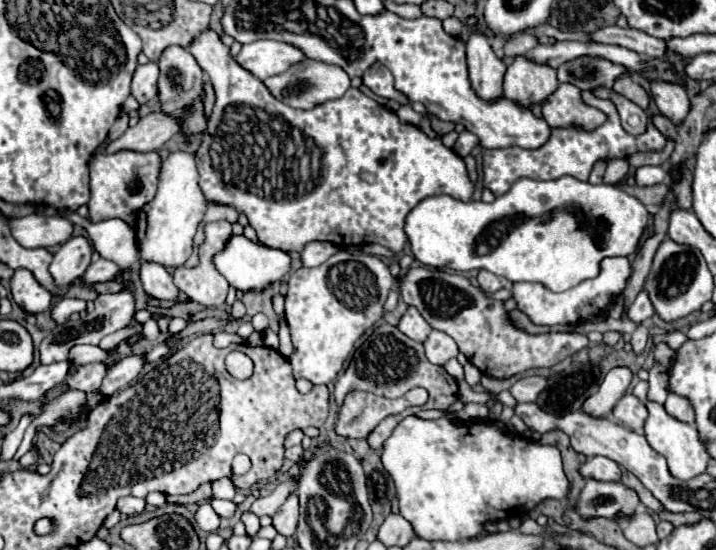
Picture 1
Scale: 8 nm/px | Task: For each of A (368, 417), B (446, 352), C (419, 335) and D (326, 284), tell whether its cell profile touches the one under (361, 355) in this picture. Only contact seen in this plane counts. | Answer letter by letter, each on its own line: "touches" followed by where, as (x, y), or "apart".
A: touches (391, 398)
B: touches (428, 359)
C: touches (406, 334)
D: touches (345, 364)

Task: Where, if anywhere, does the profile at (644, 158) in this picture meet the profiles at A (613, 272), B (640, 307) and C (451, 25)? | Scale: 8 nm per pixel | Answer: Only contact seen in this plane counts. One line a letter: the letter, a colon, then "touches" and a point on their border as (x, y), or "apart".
A: apart
B: apart
C: apart

